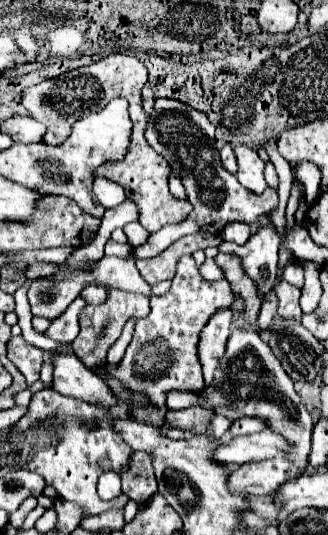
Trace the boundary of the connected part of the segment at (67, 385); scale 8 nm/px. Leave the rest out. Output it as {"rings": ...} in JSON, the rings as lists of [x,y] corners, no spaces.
{"rings":[[[58,344],[58,348],[50,352],[50,360],[54,376],[52,388],[56,392],[92,404],[102,404],[102,406],[116,404],[116,398],[112,396],[110,388],[78,360],[70,344]]]}

